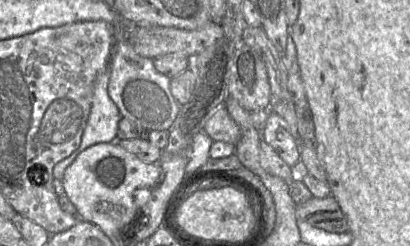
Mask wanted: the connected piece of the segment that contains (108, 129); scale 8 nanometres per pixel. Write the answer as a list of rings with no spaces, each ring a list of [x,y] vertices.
[[[116,28],[115,35],[112,38],[106,68],[97,77],[94,84],[90,114],[81,138],[81,143],[78,149],[70,156],[54,166],[54,179],[62,180],[66,168],[88,147],[99,143],[117,143],[120,141],[116,136],[118,123],[122,116],[116,104],[109,97],[108,83],[118,43],[121,40],[124,40],[123,32],[120,28]]]

